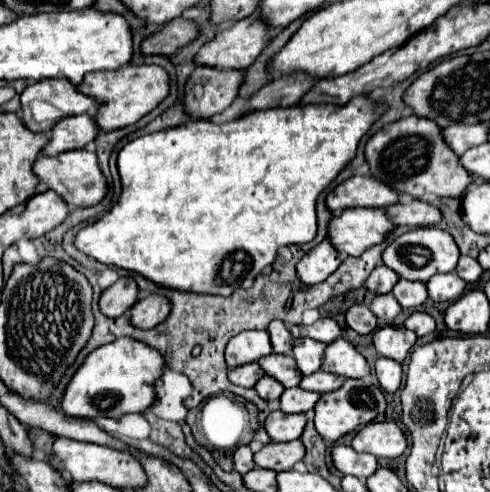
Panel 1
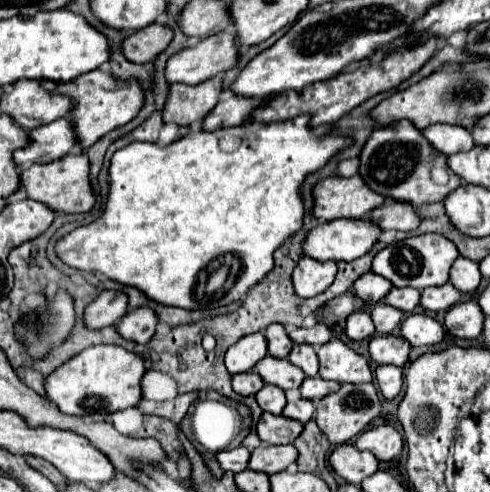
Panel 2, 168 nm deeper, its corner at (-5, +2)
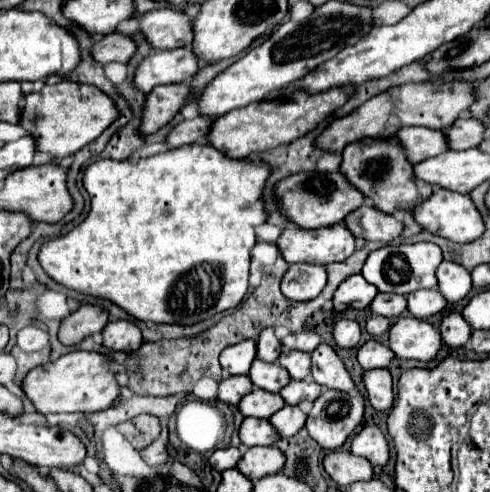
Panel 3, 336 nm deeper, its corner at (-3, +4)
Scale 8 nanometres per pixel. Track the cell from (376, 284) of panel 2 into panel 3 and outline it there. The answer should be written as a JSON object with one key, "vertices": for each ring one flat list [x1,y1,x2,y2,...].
{"vertices":[[355,274,343,280,343,284,339,284,339,288,335,290,333,310,335,312,343,312,347,308,363,310,373,302,375,296,377,296,377,288,369,284,361,274]]}

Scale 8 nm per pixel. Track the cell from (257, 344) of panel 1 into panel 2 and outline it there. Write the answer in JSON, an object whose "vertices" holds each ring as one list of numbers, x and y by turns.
{"vertices":[[249,334,233,344,225,354,225,366,229,374,249,372,255,364,267,356,267,338,263,334]]}

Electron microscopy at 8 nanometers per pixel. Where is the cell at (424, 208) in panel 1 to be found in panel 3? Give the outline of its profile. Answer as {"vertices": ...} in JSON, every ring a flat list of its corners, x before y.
{"vertices":[[363,204,355,212,347,214,343,224,353,236,363,238,367,242,377,240,377,242,389,244,393,242,393,238,397,238,403,232,403,224,395,216,383,214,369,204]]}

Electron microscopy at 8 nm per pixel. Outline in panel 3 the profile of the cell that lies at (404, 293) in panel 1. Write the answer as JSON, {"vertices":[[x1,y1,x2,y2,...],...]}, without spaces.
{"vertices":[[377,294,369,308,373,314,397,318,407,310,407,300,405,296,399,296,399,294]]}

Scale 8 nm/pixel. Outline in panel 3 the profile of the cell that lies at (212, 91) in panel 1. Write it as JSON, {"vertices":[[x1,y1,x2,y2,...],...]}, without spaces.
{"vertices":[[167,84,167,86,155,86,143,104,143,114,141,114,141,124,139,132,143,136,157,132,163,128,183,106,183,102,189,96,189,86,187,84]]}

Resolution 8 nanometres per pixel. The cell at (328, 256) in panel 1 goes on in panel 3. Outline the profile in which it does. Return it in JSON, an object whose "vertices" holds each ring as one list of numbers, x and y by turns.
{"vertices":[[291,264,281,280,281,292,285,298,295,302,313,300,327,284,325,266]]}

